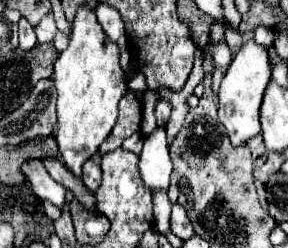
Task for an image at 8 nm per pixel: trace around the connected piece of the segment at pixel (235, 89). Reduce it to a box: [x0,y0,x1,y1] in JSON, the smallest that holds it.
[218,39,272,145]

